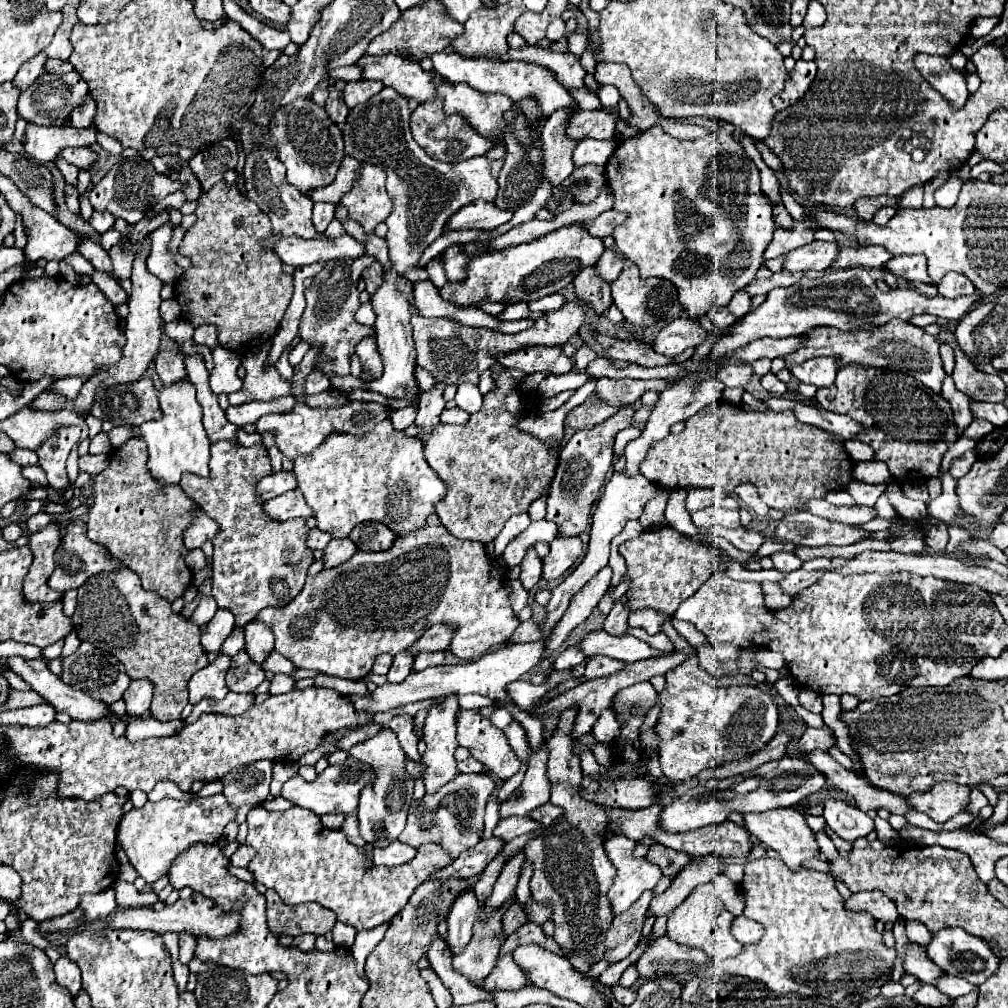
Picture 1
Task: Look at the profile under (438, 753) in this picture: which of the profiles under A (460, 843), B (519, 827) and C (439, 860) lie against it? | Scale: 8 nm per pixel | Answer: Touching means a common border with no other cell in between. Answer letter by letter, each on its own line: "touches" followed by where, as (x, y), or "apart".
A: touches (443, 785)
B: apart
C: apart

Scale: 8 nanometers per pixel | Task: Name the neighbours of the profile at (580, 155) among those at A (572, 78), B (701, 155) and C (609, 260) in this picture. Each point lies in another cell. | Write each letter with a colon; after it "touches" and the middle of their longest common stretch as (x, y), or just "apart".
A: apart
B: touches (611, 154)
C: apart

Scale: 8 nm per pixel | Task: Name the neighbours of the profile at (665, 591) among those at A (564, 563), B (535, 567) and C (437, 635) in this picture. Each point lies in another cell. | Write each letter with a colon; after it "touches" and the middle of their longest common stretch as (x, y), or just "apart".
A: apart
B: apart
C: apart

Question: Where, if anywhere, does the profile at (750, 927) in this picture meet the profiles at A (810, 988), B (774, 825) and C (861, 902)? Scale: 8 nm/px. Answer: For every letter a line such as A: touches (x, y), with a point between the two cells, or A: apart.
A: touches (759, 923)
B: apart
C: apart

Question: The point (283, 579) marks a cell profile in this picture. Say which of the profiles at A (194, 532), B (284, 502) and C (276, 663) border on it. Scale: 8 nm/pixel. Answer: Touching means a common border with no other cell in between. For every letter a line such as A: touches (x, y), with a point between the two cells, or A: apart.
A: touches (211, 519)
B: touches (279, 520)
C: apart

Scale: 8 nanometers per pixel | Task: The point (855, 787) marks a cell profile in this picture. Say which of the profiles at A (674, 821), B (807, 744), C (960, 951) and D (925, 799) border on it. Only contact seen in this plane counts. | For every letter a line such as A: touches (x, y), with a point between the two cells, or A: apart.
A: touches (816, 767)
B: touches (816, 750)
C: apart
D: touches (907, 803)

